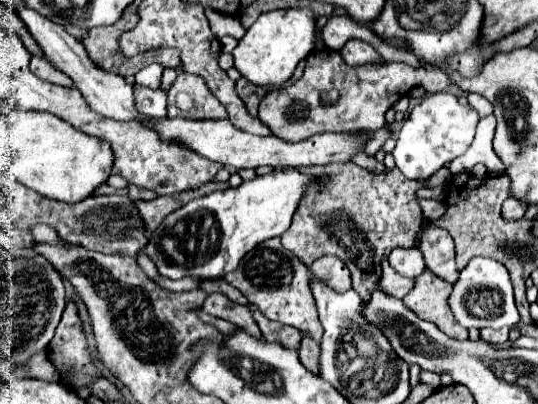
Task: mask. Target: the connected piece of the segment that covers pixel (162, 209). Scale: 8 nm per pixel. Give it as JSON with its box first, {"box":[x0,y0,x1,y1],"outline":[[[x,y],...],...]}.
{"box":[135,181,229,231],"outline":[[[211,181],[211,183],[205,183],[205,185],[201,185],[199,189],[193,189],[193,191],[183,191],[183,193],[167,195],[167,197],[155,197],[151,201],[135,201],[135,205],[141,211],[141,217],[145,219],[147,229],[149,231],[155,231],[169,213],[181,209],[183,205],[187,205],[193,199],[199,199],[199,197],[209,195],[215,189],[227,189],[227,187],[229,187],[229,183]]]}

